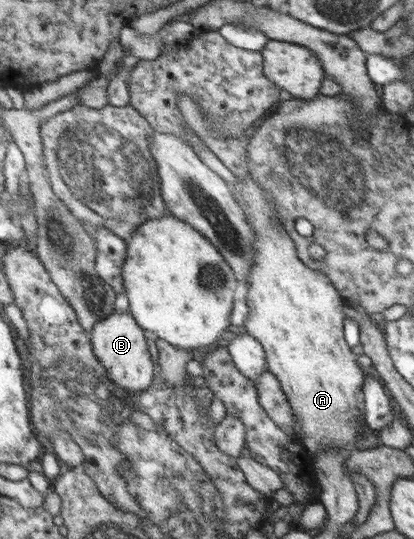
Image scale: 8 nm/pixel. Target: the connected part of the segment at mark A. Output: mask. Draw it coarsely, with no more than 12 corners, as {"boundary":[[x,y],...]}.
{"boundary":[[253,176],[243,330],[264,346],[310,456],[345,447],[363,383],[329,277]]}

